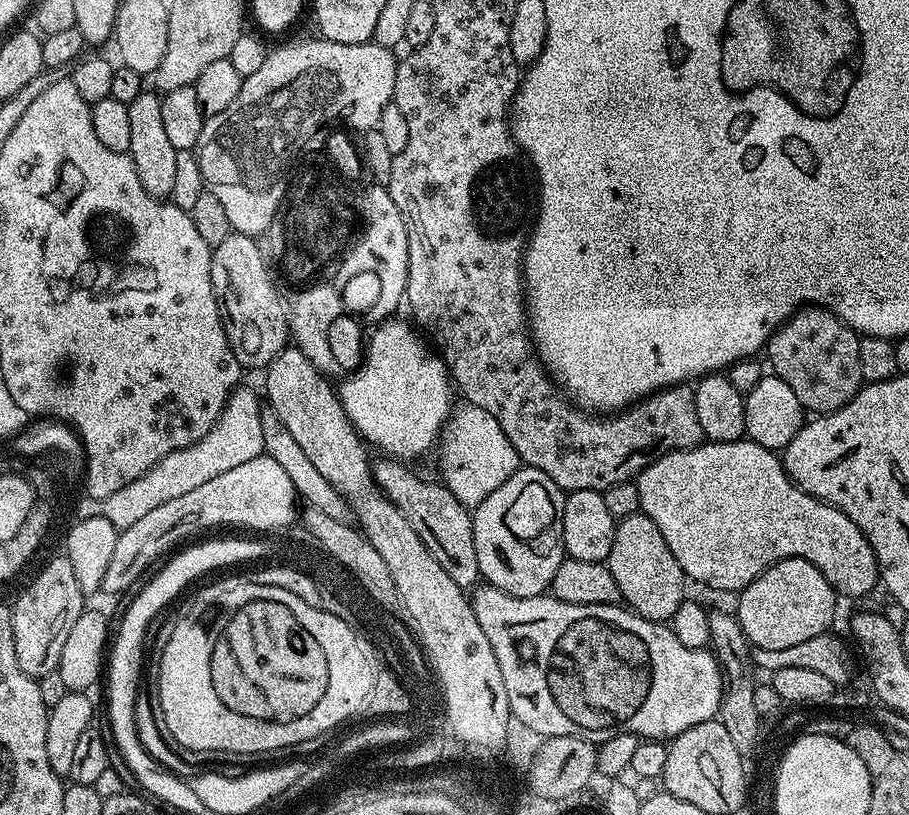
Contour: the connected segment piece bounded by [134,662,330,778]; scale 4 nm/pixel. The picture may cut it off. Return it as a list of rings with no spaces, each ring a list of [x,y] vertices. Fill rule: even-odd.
[[[144,662],[143,668],[140,670],[140,685],[138,686],[138,694],[134,698],[134,722],[138,730],[138,738],[145,750],[162,767],[181,778],[193,778],[204,774],[220,774],[230,778],[242,778],[247,772],[286,767],[287,764],[311,761],[313,758],[319,757],[330,744],[329,733],[323,732],[318,734],[318,738],[310,738],[306,742],[298,742],[294,746],[282,746],[278,750],[262,750],[258,754],[222,752],[217,755],[215,752],[190,750],[186,746],[182,746],[182,742],[178,742],[178,738],[174,738],[174,734],[170,734],[170,730],[166,730],[164,725],[162,710],[160,709],[159,662]]]

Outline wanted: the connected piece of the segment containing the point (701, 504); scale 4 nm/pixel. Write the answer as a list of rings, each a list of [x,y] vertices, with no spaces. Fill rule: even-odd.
[[[741,438],[734,442],[718,442],[717,440],[705,442],[698,445],[697,448],[667,452],[666,455],[658,457],[640,471],[635,483],[638,486],[640,511],[645,512],[652,519],[654,526],[658,526],[658,530],[662,530],[662,538],[666,538],[666,546],[670,546],[674,558],[678,558],[678,566],[682,566],[684,575],[689,581],[697,580],[698,583],[705,584],[708,588],[717,588],[720,592],[736,594],[747,584],[754,582],[754,578],[761,576],[765,568],[769,568],[776,561],[802,558],[806,562],[813,564],[824,575],[826,582],[830,582],[830,586],[835,588],[841,597],[864,596],[872,587],[877,587],[878,569],[876,566],[876,555],[870,546],[870,542],[862,534],[862,530],[858,530],[858,526],[854,526],[854,522],[850,522],[850,518],[846,514],[842,514],[840,508],[835,508],[832,504],[824,504],[810,494],[803,492],[789,478],[788,472],[784,468],[783,459],[773,449],[756,444],[747,438]]]

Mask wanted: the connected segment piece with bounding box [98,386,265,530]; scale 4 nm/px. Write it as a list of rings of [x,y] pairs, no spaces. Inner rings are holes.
[[[237,386],[233,390],[216,425],[202,439],[166,454],[166,458],[146,470],[142,478],[130,482],[130,486],[122,486],[118,494],[110,494],[110,498],[99,505],[99,515],[106,517],[117,530],[129,528],[142,514],[154,510],[154,506],[162,506],[162,502],[170,502],[170,498],[178,498],[178,494],[186,494],[186,490],[194,490],[194,486],[202,486],[202,482],[210,482],[210,478],[218,478],[218,474],[226,474],[226,470],[250,462],[250,458],[265,455],[260,417],[262,402],[256,398],[254,389],[244,387]]]

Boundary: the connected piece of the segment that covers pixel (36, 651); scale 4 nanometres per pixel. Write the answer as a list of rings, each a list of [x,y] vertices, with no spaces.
[[[63,554],[57,556],[47,562],[10,610],[18,666],[27,676],[39,678],[59,667],[63,643],[86,606],[70,560]]]

